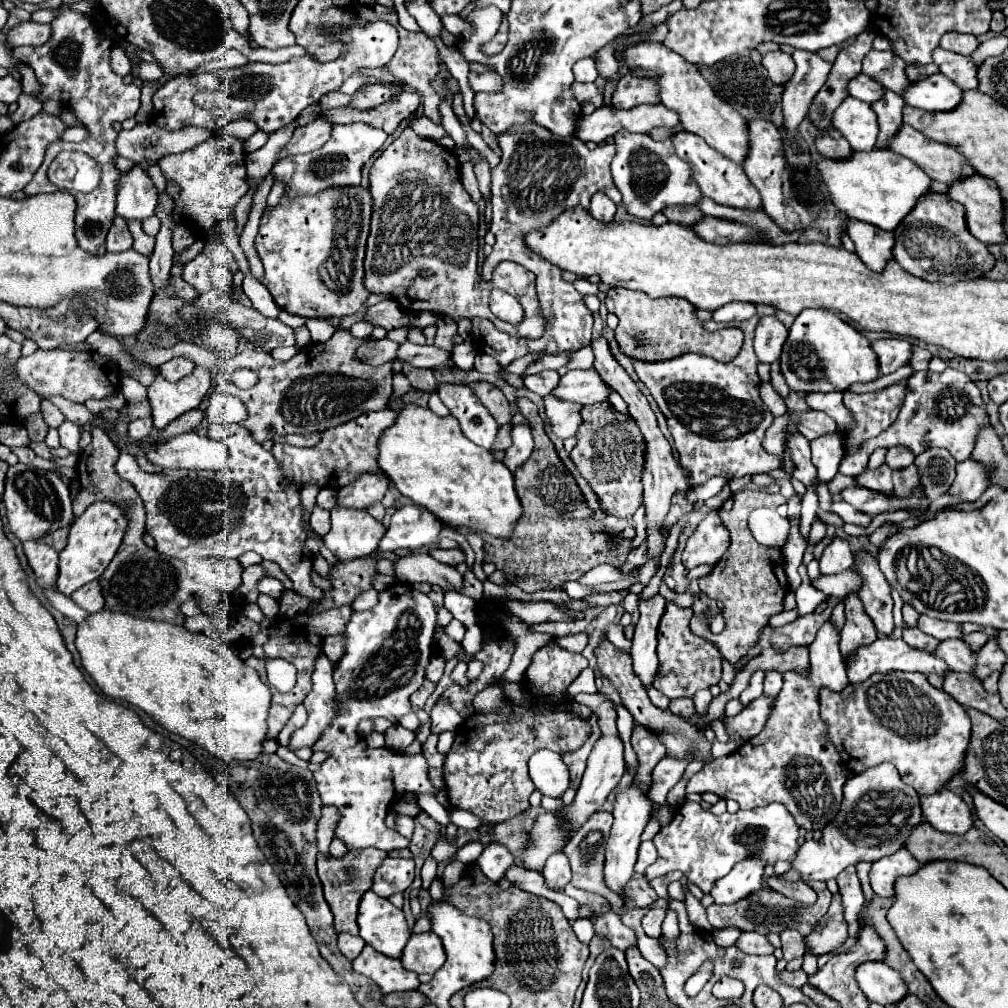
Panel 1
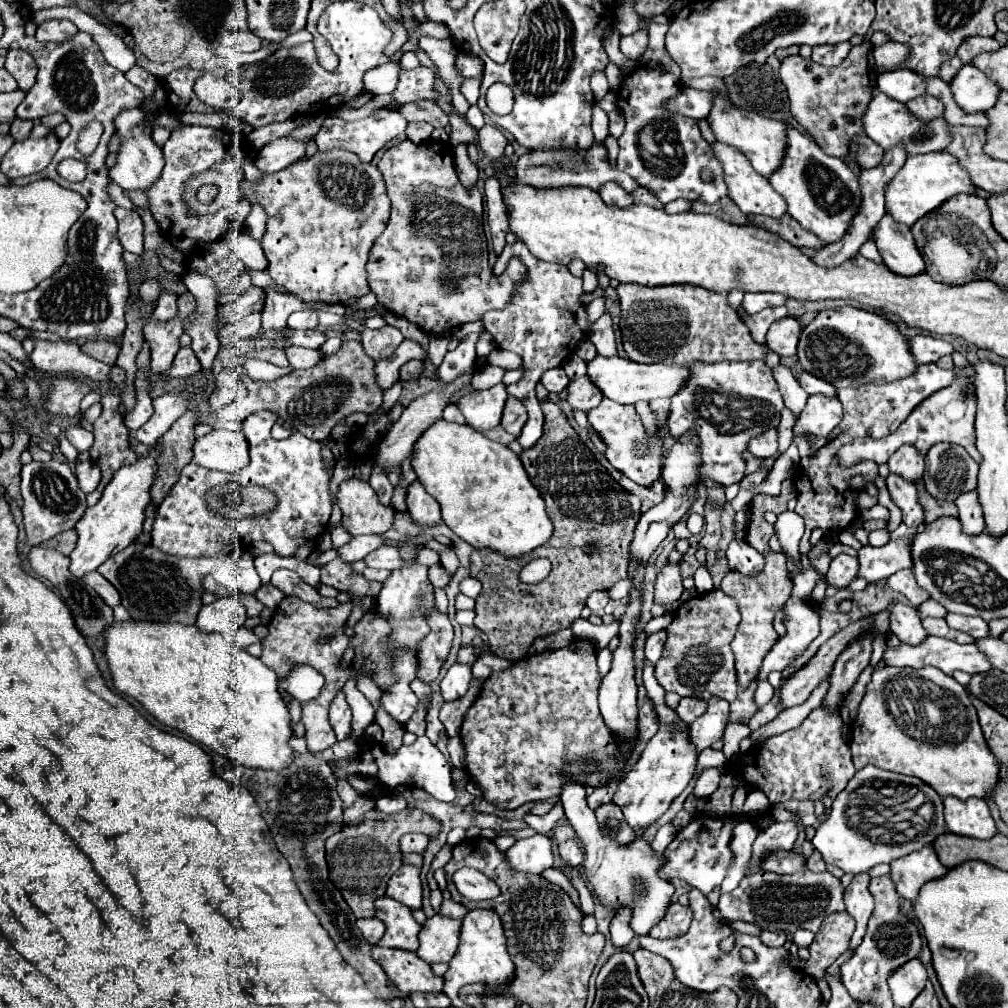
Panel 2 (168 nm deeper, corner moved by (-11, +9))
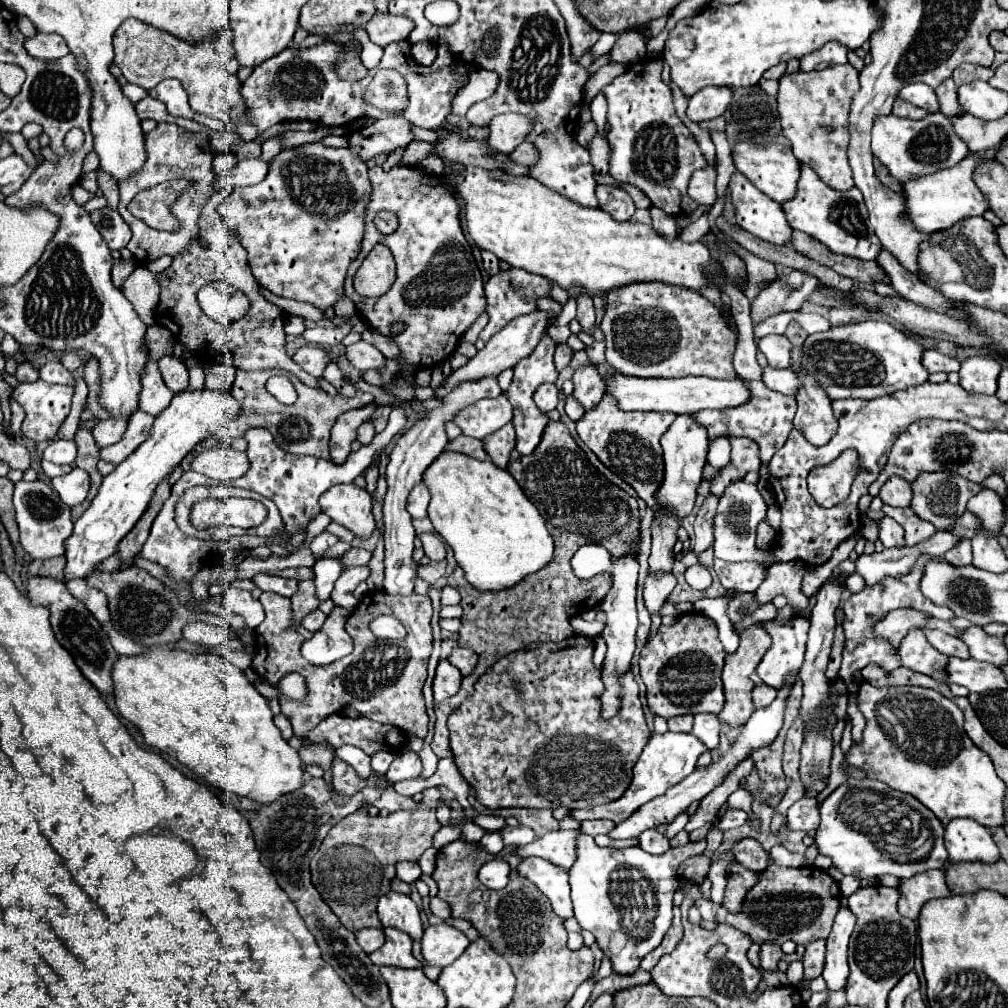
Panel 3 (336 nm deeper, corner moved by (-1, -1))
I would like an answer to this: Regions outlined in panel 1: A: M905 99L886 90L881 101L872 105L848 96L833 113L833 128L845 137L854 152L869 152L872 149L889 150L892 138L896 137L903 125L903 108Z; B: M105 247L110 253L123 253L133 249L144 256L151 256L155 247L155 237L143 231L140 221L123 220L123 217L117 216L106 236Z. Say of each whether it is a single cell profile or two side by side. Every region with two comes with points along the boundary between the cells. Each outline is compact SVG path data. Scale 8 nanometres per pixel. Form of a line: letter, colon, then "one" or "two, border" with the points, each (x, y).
A: two, border (871, 105), (878, 124), (878, 134), (874, 143), (875, 147)
B: two, border (126, 220), (126, 228), (132, 238), (132, 248)

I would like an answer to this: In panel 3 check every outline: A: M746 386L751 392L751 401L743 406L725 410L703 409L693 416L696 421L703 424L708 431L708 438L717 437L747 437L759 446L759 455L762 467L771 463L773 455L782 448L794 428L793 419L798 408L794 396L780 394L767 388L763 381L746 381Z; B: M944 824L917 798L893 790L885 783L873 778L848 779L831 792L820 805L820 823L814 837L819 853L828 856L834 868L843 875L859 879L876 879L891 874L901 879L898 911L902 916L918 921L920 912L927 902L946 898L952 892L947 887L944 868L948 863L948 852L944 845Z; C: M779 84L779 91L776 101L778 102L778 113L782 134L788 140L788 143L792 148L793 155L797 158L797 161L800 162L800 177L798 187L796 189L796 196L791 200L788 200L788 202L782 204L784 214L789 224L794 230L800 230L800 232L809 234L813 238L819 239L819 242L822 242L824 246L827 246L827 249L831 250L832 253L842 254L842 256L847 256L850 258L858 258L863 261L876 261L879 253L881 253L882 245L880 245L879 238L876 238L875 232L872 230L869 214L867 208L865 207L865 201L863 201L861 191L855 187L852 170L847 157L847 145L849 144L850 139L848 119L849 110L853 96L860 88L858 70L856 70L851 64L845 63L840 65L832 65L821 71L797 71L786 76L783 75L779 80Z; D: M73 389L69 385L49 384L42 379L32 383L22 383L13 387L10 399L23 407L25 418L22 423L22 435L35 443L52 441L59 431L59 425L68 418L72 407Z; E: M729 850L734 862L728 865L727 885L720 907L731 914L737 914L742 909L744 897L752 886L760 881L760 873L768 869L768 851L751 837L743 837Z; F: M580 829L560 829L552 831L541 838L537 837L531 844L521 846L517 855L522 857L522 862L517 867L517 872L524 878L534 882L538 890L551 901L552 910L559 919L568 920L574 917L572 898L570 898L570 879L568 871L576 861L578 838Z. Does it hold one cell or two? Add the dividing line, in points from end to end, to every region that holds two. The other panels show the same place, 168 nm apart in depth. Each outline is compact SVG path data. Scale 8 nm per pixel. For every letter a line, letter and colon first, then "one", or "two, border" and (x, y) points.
A: one
B: two, border (943, 869), (926, 869), (911, 877), (901, 879)
C: two, border (800, 165), (808, 165), (828, 185), (835, 189), (846, 190), (854, 187)
D: one
E: two, border (735, 861), (747, 868), (760, 872)
F: two, border (522, 857), (532, 855), (543, 857), (552, 863), (561, 865), (567, 871)

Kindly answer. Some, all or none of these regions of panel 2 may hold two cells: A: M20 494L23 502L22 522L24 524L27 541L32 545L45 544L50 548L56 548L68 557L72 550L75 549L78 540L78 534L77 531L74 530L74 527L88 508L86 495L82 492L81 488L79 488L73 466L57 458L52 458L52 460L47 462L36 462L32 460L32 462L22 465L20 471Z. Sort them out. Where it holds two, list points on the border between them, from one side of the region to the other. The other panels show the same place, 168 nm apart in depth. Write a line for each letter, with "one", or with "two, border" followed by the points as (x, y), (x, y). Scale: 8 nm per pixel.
A: two, border (73, 528), (70, 527), (60, 531), (44, 543)

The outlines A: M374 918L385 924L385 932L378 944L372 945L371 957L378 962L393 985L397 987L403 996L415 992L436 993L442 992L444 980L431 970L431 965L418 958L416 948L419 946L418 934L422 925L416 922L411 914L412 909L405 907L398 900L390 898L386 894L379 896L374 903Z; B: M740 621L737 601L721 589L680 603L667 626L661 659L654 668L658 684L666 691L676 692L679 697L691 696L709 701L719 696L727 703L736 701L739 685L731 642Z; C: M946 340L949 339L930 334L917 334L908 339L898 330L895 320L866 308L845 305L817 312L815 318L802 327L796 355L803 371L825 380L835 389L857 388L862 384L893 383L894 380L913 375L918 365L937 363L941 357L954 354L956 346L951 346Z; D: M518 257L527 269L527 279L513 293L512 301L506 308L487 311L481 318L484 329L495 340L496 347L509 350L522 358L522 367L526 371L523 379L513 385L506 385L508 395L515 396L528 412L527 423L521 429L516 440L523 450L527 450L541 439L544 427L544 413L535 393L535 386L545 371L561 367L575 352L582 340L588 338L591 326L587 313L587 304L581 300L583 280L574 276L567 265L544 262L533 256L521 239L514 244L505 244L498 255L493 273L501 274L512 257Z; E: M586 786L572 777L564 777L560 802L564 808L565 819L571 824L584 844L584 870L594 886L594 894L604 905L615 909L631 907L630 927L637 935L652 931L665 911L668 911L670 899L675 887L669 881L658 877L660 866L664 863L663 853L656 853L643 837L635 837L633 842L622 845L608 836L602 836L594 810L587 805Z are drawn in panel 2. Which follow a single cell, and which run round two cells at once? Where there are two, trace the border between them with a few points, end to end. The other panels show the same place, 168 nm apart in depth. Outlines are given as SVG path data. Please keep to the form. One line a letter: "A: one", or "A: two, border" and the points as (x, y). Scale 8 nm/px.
A: two, border (377, 944), (385, 947), (415, 951)
B: one
C: two, border (907, 338), (906, 342), (910, 354), (918, 364)
D: one
E: one

